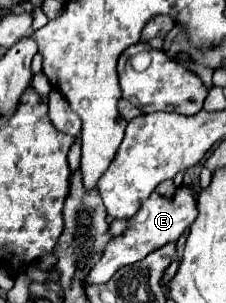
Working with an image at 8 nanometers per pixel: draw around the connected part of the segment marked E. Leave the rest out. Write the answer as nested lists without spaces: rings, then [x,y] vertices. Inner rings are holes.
[[[181,184],[177,188],[177,192],[173,194],[173,198],[163,198],[161,194],[153,192],[149,196],[149,200],[143,202],[141,210],[129,220],[127,230],[121,236],[115,236],[107,244],[107,248],[103,250],[103,258],[93,266],[93,270],[91,270],[91,274],[87,276],[85,282],[91,282],[91,284],[109,282],[111,276],[119,268],[143,260],[147,254],[151,254],[153,250],[163,248],[169,242],[177,242],[183,236],[183,232],[189,230],[191,222],[195,222],[197,216],[199,216],[199,210],[197,210],[197,188],[193,184]]]

